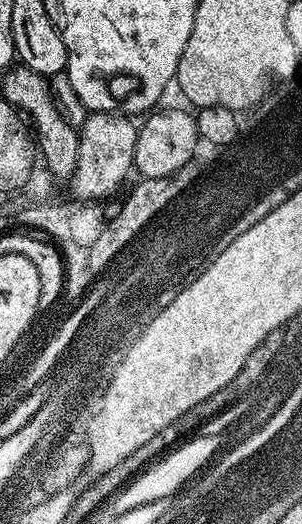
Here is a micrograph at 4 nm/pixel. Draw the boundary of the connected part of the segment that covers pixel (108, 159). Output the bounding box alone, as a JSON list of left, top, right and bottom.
[71,112,136,202]

